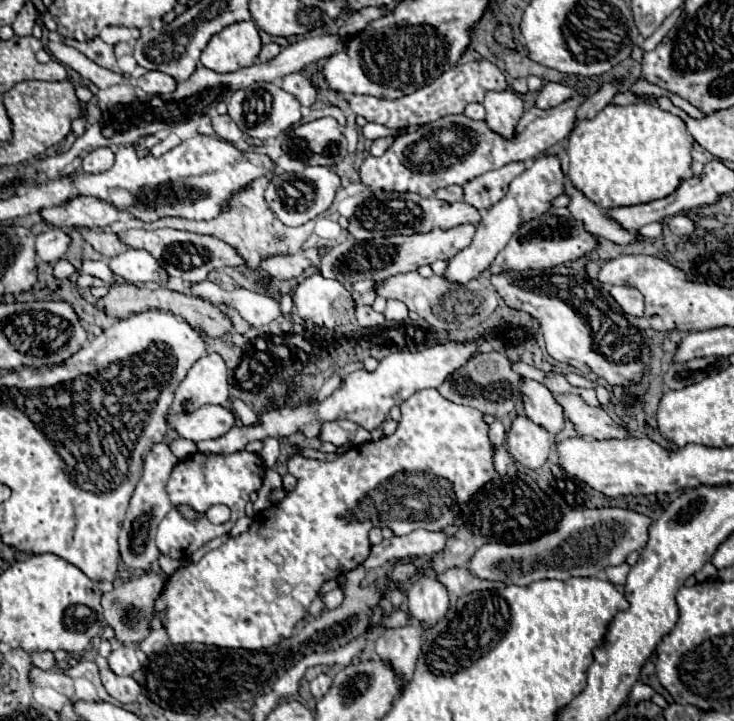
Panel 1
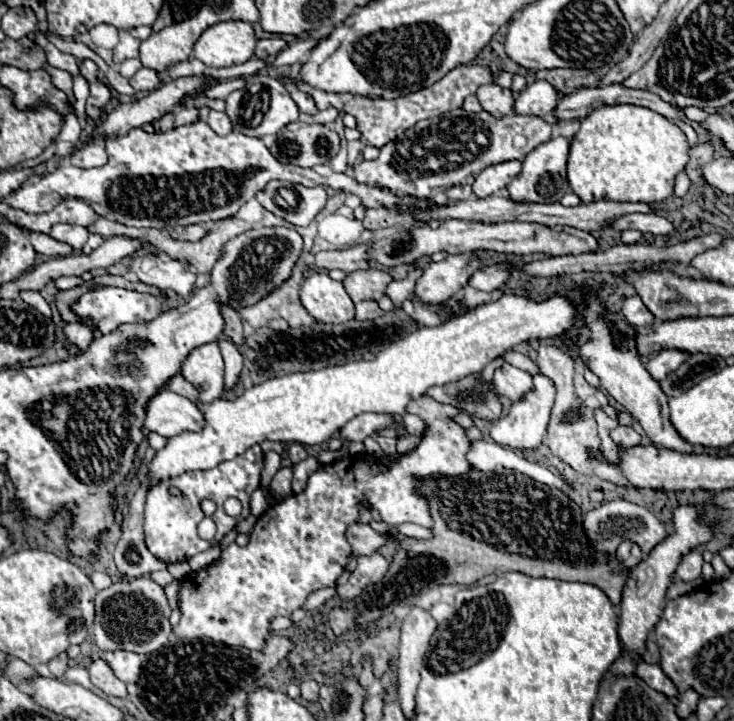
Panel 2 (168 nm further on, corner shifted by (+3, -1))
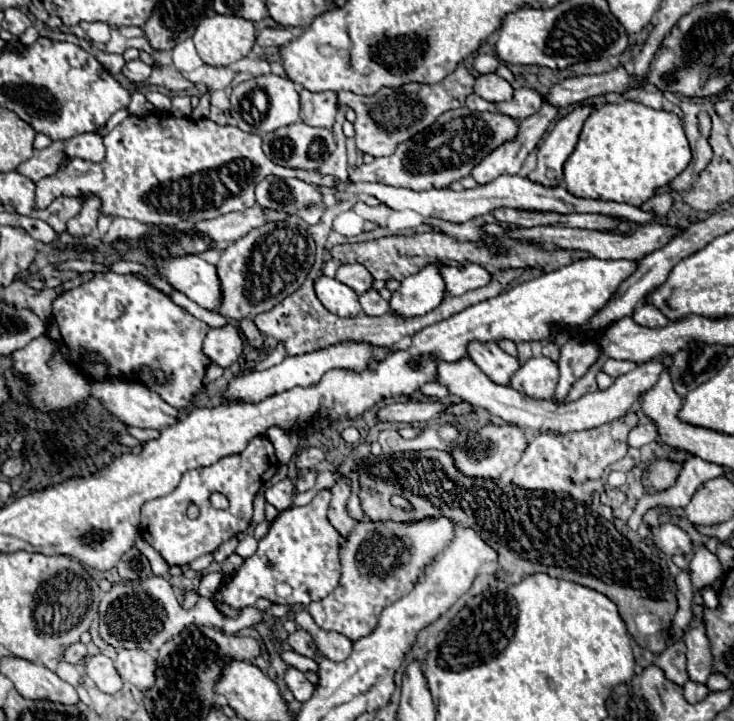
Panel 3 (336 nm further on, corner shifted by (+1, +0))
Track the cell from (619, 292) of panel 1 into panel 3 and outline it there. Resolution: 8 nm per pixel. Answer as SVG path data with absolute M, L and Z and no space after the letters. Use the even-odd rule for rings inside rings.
M640 303L636 309L634 309L634 317L632 317L638 325L642 327L666 327L670 321L656 309L652 307L650 303Z

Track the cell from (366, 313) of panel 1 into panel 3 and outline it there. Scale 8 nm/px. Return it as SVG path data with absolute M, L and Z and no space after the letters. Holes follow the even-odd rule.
M368 289L366 293L360 295L360 305L362 305L366 315L384 315L384 313L388 313L388 301L384 301L380 297L380 293L374 291L374 289Z

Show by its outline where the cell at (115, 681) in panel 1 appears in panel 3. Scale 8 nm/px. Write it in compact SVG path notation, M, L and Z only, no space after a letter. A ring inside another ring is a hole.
M96 653L92 657L86 659L84 663L86 667L86 675L96 683L96 687L102 693L116 693L122 687L122 679L112 663L110 657L106 657L104 653Z

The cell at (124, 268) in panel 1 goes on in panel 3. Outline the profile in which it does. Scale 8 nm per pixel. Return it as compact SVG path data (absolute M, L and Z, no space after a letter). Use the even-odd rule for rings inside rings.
M184 256L180 261L158 261L158 269L174 289L182 291L200 307L212 311L220 307L222 287L212 263L206 263L202 257Z

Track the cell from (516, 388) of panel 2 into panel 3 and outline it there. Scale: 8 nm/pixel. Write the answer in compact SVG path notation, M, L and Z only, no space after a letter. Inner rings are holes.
M470 341L466 347L466 355L488 375L492 381L500 381L500 385L508 385L510 375L516 373L520 367L516 357L508 355L502 351L496 343L480 343L480 341Z

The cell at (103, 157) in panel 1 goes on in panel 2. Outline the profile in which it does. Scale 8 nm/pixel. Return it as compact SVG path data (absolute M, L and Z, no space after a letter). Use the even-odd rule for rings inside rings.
M90 142L70 156L70 164L78 168L98 168L104 166L106 162L108 162L108 154L104 150L104 144L98 142Z

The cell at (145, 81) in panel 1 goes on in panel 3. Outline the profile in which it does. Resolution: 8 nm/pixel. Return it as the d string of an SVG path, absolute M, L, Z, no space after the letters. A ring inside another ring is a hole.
M134 59L134 61L128 61L124 67L122 67L122 75L132 81L132 83L144 83L152 73L152 67L146 65L142 59Z

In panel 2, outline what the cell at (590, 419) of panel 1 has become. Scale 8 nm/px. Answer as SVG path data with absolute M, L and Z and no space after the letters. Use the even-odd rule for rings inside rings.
M616 426L614 430L610 430L610 438L620 446L620 448L630 448L630 446L636 446L640 444L640 434L630 428L630 426Z

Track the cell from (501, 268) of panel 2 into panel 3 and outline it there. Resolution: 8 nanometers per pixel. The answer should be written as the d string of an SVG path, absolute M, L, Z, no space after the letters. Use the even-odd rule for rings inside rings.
M466 265L466 267L440 267L440 277L446 285L446 295L464 295L466 291L478 289L488 285L490 273L480 269L480 265Z

